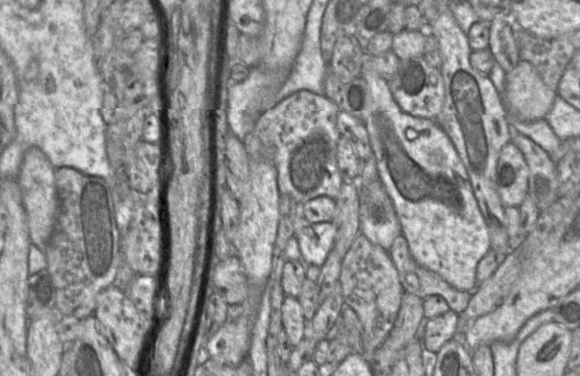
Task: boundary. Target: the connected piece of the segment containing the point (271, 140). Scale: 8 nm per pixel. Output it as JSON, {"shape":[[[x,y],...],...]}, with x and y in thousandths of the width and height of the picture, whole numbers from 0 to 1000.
{"shape":[[[517,239],[448,309],[438,351],[459,394],[471,399],[484,521],[500,521],[519,545],[550,521],[581,527],[593,487],[579,420],[588,367],[579,332],[584,295],[560,253]]]}

